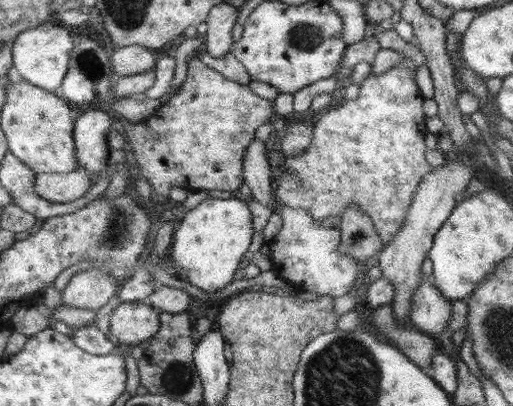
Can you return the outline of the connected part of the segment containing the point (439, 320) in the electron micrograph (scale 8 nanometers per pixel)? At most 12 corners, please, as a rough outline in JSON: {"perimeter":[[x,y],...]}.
{"perimeter":[[423,275],[410,318],[419,332],[438,340],[452,303]]}

